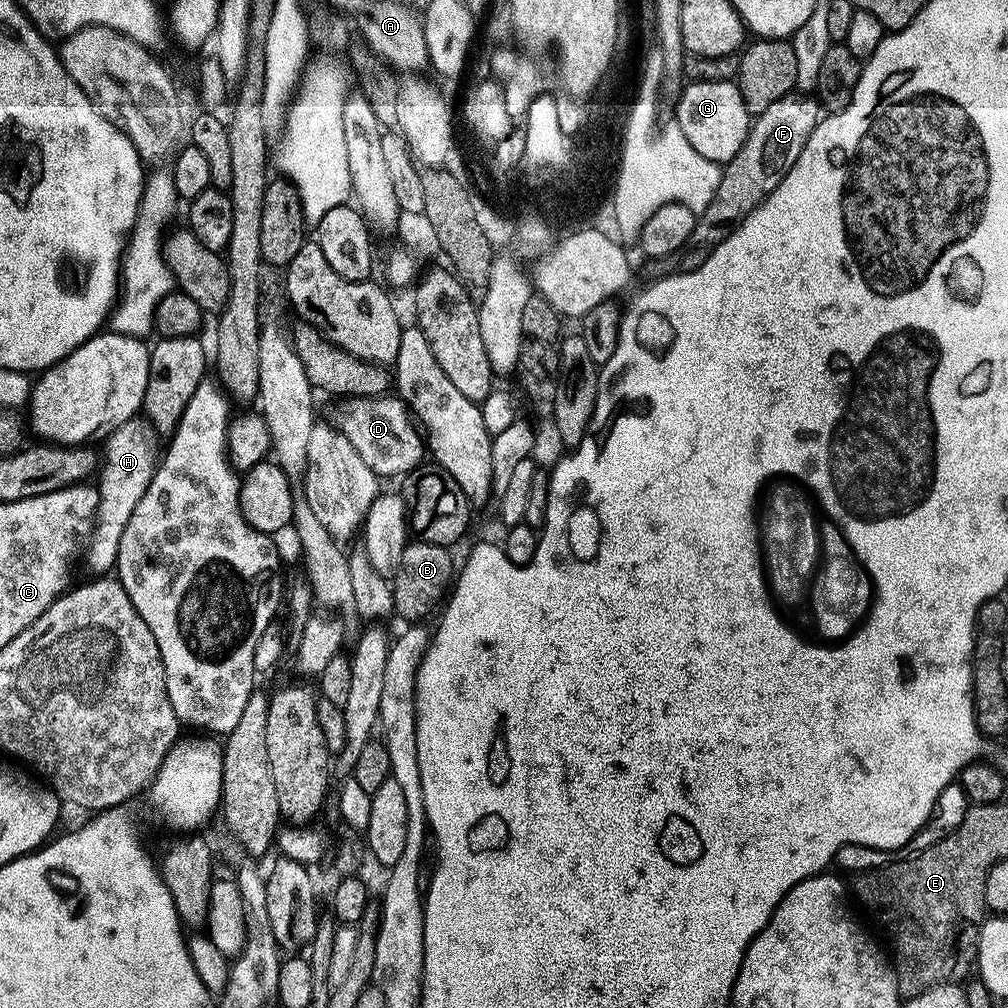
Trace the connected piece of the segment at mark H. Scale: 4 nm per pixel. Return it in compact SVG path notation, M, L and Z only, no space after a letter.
M137 418L126 422L121 428L107 437L102 448L102 471L98 480L102 485L105 497L112 496L112 508L101 507L96 518L96 527L92 529L88 548L88 568L92 574L108 574L117 567L120 559L120 543L122 534L126 534L126 526L130 526L130 518L134 510L138 510L138 502L146 494L152 479L156 477L158 452L152 449L154 429L147 419Z

